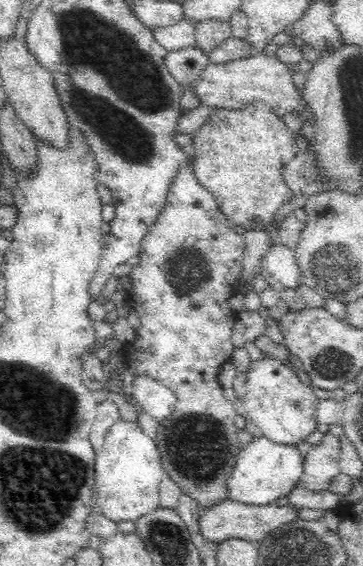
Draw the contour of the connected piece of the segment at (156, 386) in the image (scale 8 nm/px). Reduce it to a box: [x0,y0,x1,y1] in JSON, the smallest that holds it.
[131,375,177,422]

